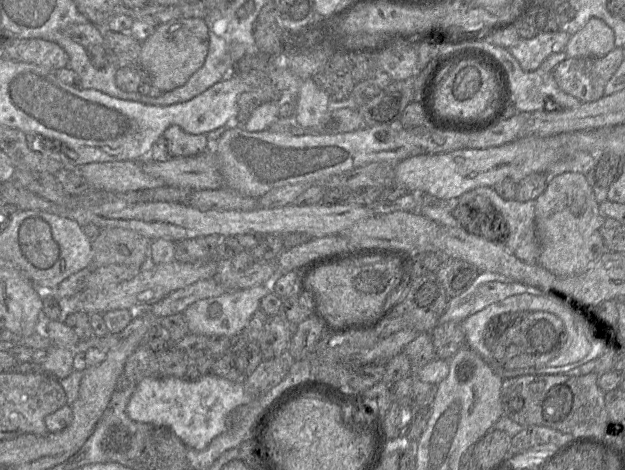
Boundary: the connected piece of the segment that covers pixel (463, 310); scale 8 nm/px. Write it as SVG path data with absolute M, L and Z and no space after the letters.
M480 271L472 284L464 292L449 299L448 306L440 317L439 323L462 322L472 313L478 312L491 304L500 302L509 296L523 293L529 293L527 285L513 280L506 280L504 276L498 273Z

